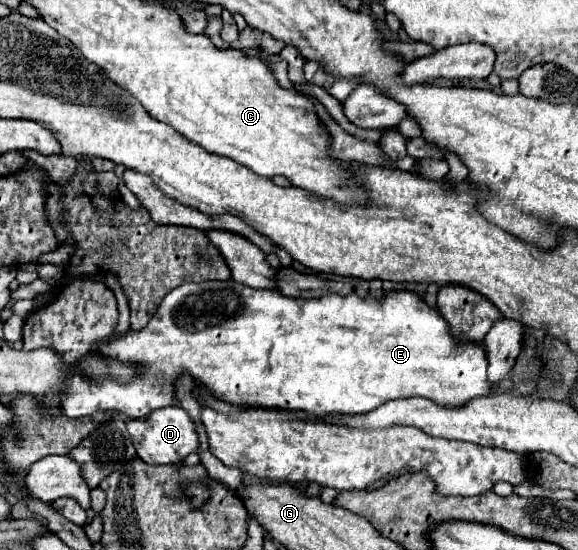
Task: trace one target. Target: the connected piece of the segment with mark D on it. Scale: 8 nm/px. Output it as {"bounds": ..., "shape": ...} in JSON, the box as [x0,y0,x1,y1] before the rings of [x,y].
{"bounds":[127,406,199,464],"shape":[[[169,406],[153,410],[145,418],[135,418],[127,422],[133,446],[137,450],[137,456],[145,460],[147,464],[177,464],[185,460],[189,454],[199,450],[199,434],[197,426],[191,420],[191,416],[181,406]]]}

